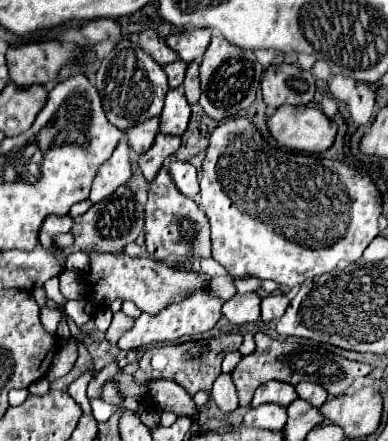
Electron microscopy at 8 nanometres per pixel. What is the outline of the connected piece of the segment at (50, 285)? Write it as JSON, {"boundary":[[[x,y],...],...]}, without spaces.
{"boundary":[[[52,277],[52,279],[46,281],[43,288],[48,299],[52,299],[52,301],[56,301],[56,303],[66,303],[66,299],[64,299],[62,293],[60,293],[59,277]]]}

